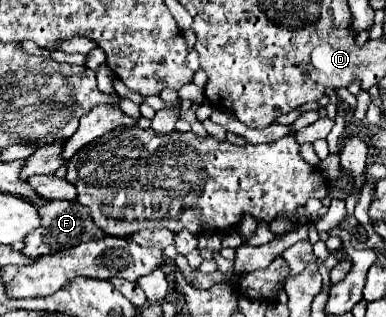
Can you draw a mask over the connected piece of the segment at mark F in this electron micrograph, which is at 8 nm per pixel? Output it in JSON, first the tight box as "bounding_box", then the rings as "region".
{"bounding_box":[22,201,104,259],"region":[[[50,201],[50,205],[40,207],[42,211],[42,223],[38,229],[34,229],[34,233],[28,233],[24,237],[24,249],[22,253],[30,259],[36,259],[40,255],[46,253],[54,253],[60,249],[70,249],[72,245],[78,245],[82,241],[92,241],[92,239],[100,239],[104,233],[100,231],[100,227],[96,227],[96,223],[90,217],[90,211],[86,211],[78,201]]]}

